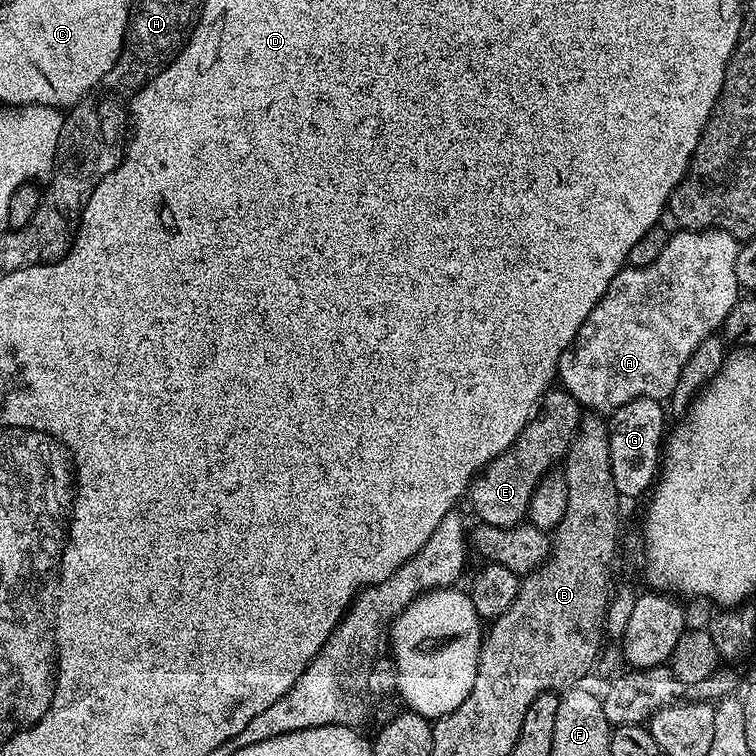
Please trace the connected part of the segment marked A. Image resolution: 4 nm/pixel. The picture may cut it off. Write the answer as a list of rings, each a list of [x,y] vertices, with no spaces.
[[[705,228],[703,232],[676,230],[676,232],[673,231],[669,235],[662,254],[658,254],[658,258],[654,262],[650,262],[650,266],[645,268],[625,266],[621,268],[620,272],[614,274],[614,278],[606,286],[606,292],[602,294],[602,298],[594,306],[594,310],[590,310],[590,314],[585,318],[571,349],[562,354],[558,369],[558,380],[564,391],[570,393],[576,399],[576,403],[580,405],[581,409],[591,410],[596,414],[611,414],[626,402],[630,402],[639,396],[649,396],[651,400],[661,402],[667,401],[672,395],[674,386],[678,386],[678,378],[682,374],[682,366],[686,366],[690,354],[694,354],[696,347],[708,335],[715,333],[723,325],[725,318],[728,317],[730,310],[736,305],[737,299],[741,295],[742,289],[736,279],[736,259],[740,249],[741,245],[736,237],[722,231],[720,228]]]

